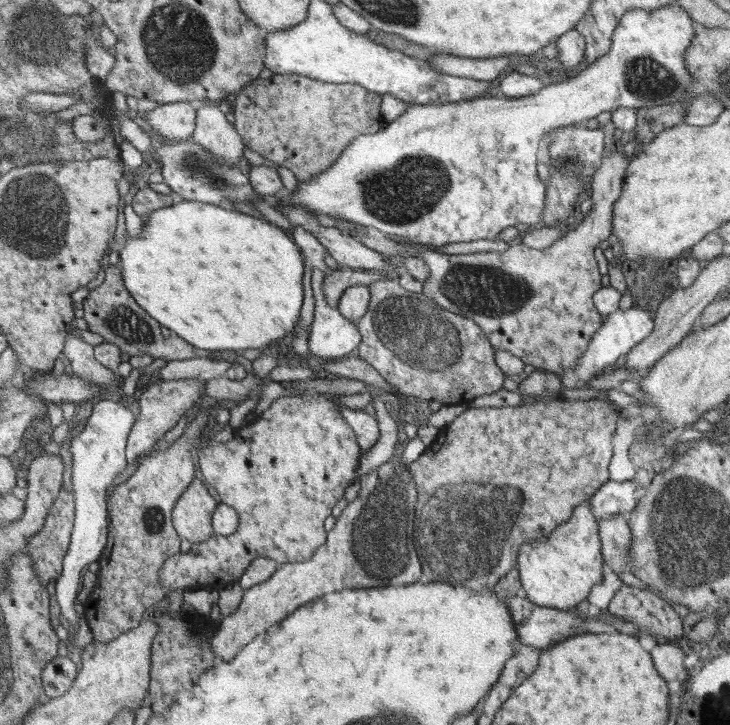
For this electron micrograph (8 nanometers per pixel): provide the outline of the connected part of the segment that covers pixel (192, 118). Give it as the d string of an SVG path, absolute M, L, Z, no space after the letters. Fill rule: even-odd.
M186 101L162 104L144 113L144 119L160 136L175 142L191 139L197 127L196 103Z

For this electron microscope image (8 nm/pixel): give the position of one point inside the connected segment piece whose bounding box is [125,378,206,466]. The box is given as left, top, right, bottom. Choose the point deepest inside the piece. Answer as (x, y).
(161, 405)

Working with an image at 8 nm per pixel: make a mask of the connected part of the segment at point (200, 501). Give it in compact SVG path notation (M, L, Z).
M193 480L173 508L174 529L194 545L209 542L215 537L213 514L216 510L216 500L204 482Z

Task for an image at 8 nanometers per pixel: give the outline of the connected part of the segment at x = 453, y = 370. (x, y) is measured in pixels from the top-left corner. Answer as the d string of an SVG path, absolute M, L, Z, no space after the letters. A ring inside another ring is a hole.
M391 279L371 283L369 311L358 320L356 325L362 335L355 355L371 364L388 384L404 395L414 395L436 405L466 404L466 400L476 400L478 396L498 392L504 384L504 374L498 364L494 364L493 343L485 335L477 322L449 312L442 308L434 297L423 292L410 292ZM412 380L418 380L418 386L412 388Z

